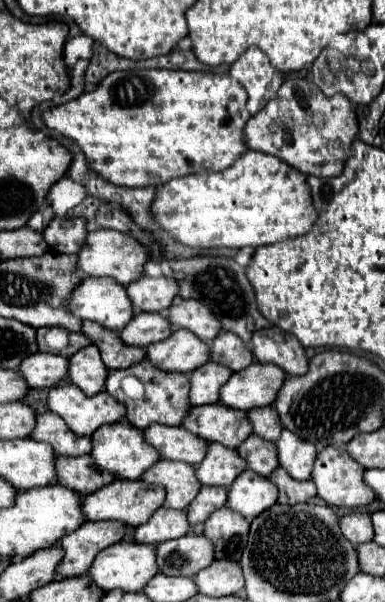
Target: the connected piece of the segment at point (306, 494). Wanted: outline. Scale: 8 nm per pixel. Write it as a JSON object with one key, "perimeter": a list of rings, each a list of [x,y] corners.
{"perimeter":[[[278,467],[270,479],[278,485],[280,493],[288,497],[288,503],[290,505],[296,505],[296,503],[304,503],[304,501],[310,501],[314,495],[316,495],[316,487],[314,487],[314,481],[308,479],[308,481],[296,481],[296,479],[290,479],[290,475],[286,473],[286,469]]]}

